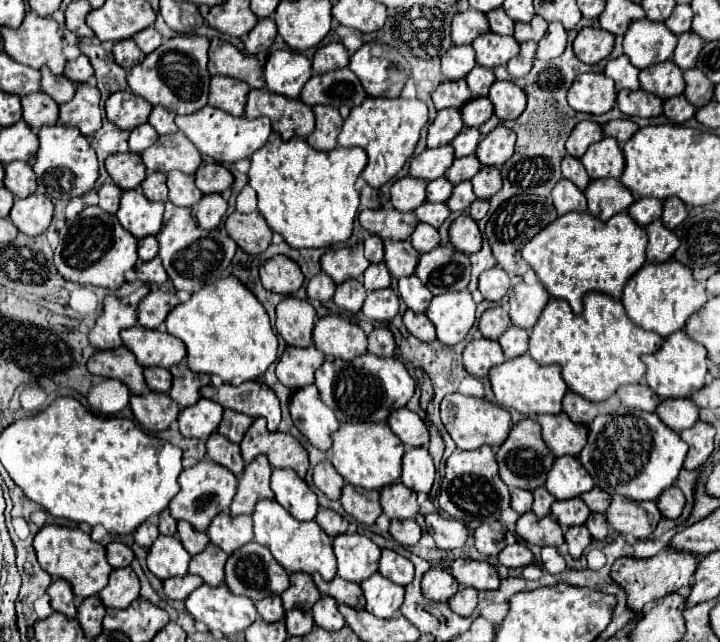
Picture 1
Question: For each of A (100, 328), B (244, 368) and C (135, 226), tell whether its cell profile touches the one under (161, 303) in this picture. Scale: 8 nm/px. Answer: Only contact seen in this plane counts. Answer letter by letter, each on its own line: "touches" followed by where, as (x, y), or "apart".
A: touches (136, 314)
B: touches (169, 312)
C: apart

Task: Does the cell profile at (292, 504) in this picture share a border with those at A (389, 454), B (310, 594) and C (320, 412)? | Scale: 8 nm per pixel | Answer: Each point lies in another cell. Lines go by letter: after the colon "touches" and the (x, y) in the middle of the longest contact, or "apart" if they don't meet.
A: apart
B: apart
C: apart

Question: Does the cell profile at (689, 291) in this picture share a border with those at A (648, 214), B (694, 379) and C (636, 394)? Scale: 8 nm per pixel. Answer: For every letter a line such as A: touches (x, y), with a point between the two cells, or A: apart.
A: apart
B: touches (673, 332)
C: apart

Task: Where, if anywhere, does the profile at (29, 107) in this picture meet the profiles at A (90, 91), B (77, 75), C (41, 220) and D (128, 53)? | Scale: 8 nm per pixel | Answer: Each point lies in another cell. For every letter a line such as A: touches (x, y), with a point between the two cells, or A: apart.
A: touches (58, 112)
B: apart
C: apart
D: apart

